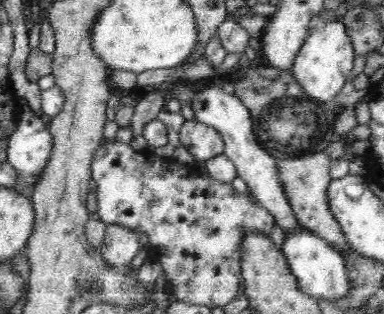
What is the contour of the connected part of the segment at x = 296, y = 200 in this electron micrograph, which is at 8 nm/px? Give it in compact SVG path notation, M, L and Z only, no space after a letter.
M325 151L308 154L298 159L278 160L282 186L285 187L286 198L290 201L290 207L294 210L294 216L298 219L300 227L325 239L334 249L352 253L354 252L352 245L346 241L346 234L342 234L342 227L329 208L328 189L333 181L329 175L330 169L331 158Z

